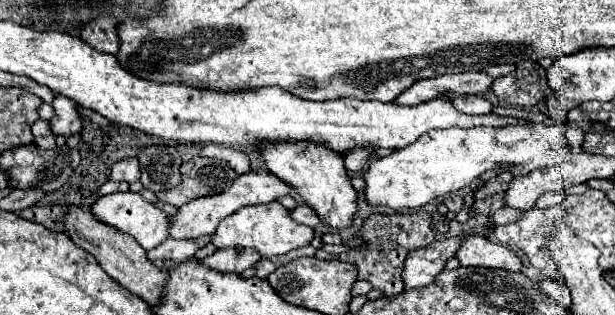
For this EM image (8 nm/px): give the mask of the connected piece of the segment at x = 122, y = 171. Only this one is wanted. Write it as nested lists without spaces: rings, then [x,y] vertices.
[[[134,158],[120,160],[110,172],[110,180],[114,180],[114,182],[126,180],[128,184],[136,182],[138,180],[138,162],[134,162]]]

